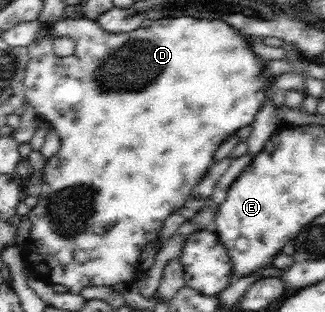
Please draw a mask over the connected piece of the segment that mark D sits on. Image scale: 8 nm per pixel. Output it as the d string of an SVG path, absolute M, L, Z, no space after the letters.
M87 17L63 19L52 25L52 35L69 37L75 43L72 55L60 57L53 50L53 37L33 40L28 45L29 61L22 81L21 94L24 95L39 115L46 117L57 134L59 149L53 156L45 159L42 169L41 190L38 192L38 203L30 208L28 219L31 222L30 234L26 242L29 267L52 284L64 285L71 295L92 285L93 287L112 287L120 283L136 282L142 269L139 256L142 249L159 237L165 221L177 209L181 209L190 198L195 196L194 188L200 184L207 170L215 163L215 152L219 146L237 129L253 122L257 110L265 97L267 79L260 77L260 71L266 62L257 54L249 51L243 30L237 30L222 21L195 19L194 17L172 17L152 20L147 27L138 27L123 33L111 33L101 28L97 20Z

